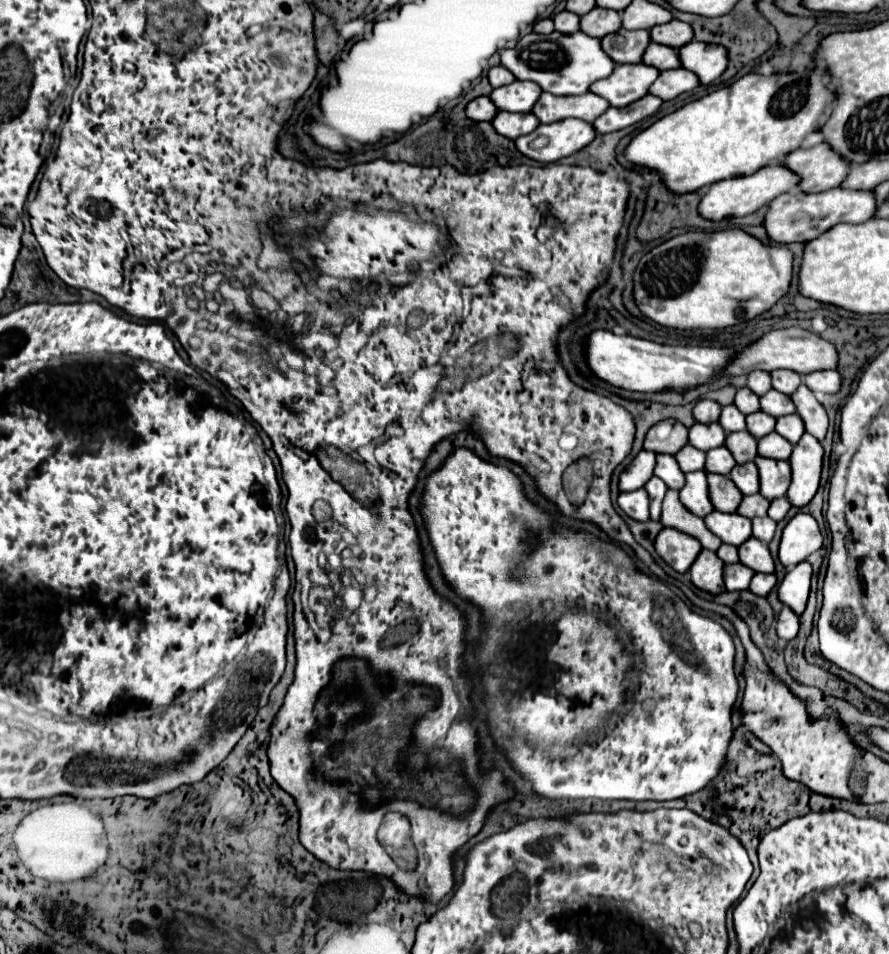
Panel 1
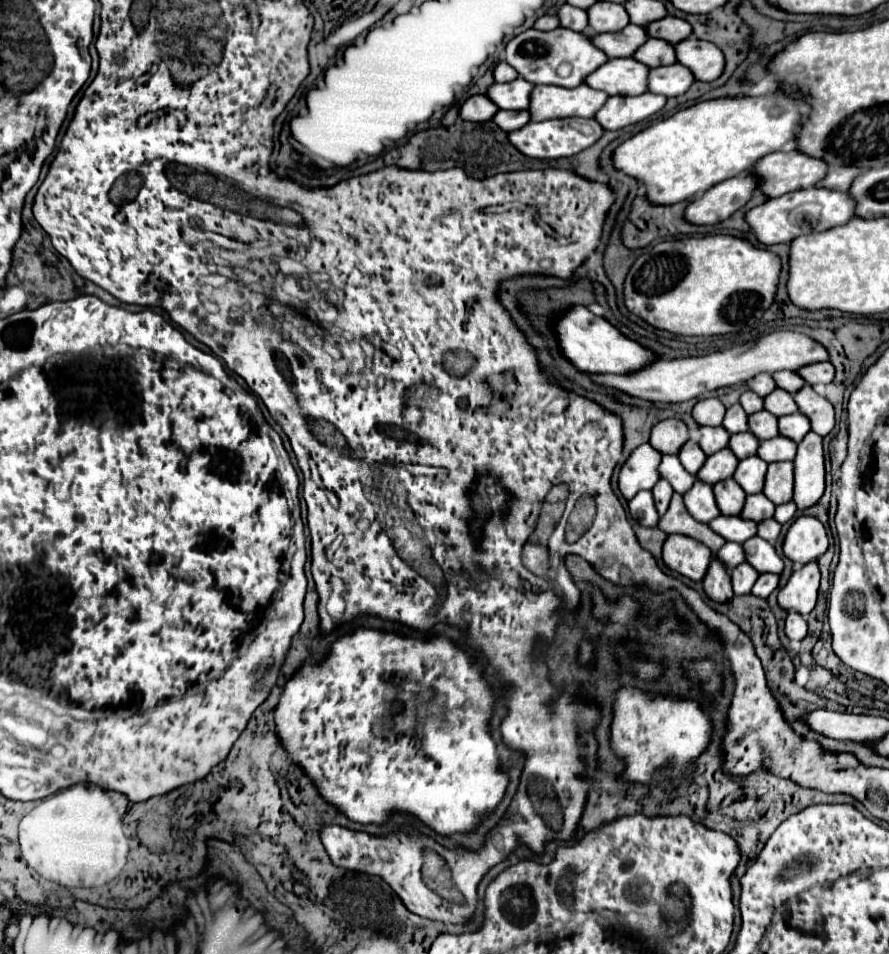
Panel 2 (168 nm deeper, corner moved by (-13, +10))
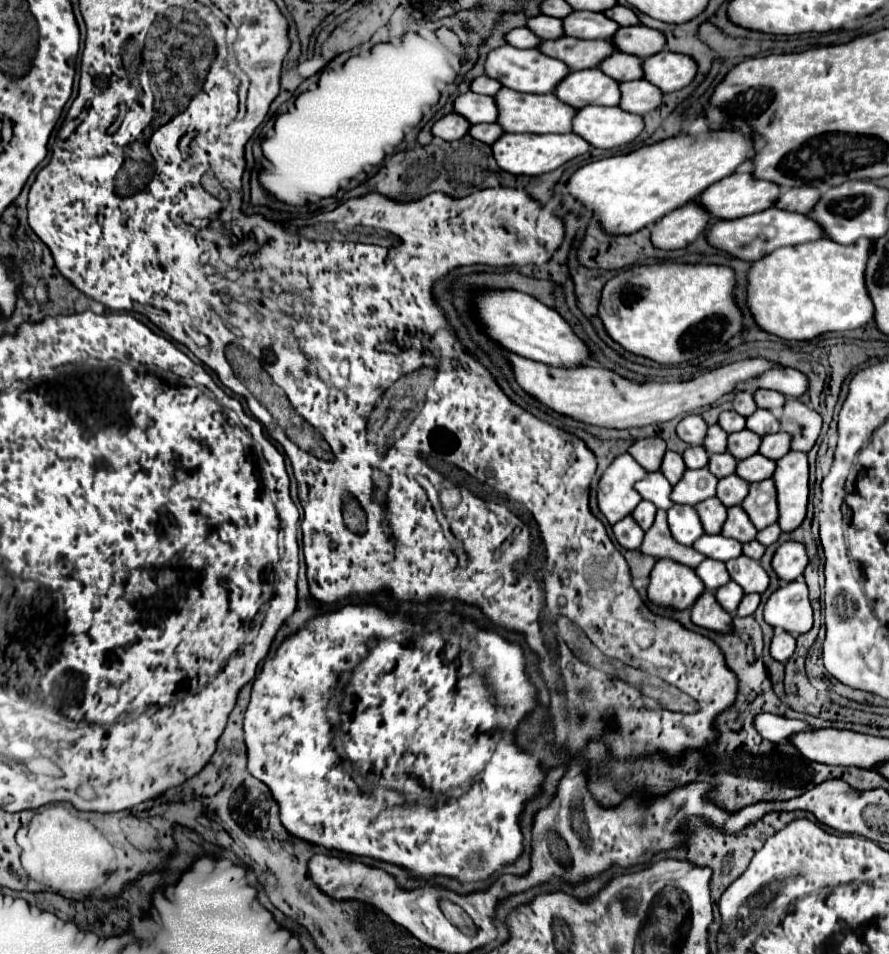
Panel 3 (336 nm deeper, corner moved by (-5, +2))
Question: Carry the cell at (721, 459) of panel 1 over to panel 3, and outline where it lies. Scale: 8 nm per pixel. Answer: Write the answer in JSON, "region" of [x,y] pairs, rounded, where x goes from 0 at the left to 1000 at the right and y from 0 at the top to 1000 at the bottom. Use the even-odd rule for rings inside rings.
{"region":[[[772,493],[765,505],[758,509],[754,524],[758,528],[774,528],[783,530],[785,526],[801,522],[805,518],[805,507],[808,503],[794,493]]]}

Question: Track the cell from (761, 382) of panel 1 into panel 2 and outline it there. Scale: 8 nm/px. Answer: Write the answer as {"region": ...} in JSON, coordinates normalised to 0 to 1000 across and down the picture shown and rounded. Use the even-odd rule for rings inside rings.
{"region":[[[853,392],[853,394],[848,396],[846,409],[848,409],[850,413],[862,415],[862,413],[866,413],[871,407],[873,407],[873,400],[871,400],[871,396],[868,396],[866,392]]]}

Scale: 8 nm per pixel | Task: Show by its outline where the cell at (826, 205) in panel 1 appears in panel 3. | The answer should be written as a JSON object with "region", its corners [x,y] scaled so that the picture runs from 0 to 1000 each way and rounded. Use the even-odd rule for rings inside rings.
{"region":[[[864,218],[859,222],[844,224],[839,229],[812,231],[812,233],[801,235],[796,245],[794,245],[794,254],[801,260],[821,266],[823,270],[839,273],[839,275],[850,275],[850,273],[864,268],[866,264],[871,264],[873,260],[893,258],[893,256],[902,256],[902,254],[913,254],[913,252],[920,252],[922,247],[925,247],[925,243],[920,243],[918,233],[913,233],[904,224],[893,224],[893,222],[884,222],[884,220]]]}

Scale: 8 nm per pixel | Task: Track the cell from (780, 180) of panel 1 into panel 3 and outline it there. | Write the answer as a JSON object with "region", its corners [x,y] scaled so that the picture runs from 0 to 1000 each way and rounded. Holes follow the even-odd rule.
{"region":[[[774,212],[772,216],[749,224],[731,237],[733,258],[740,262],[765,262],[778,256],[792,245],[799,226],[787,220],[785,214]]]}

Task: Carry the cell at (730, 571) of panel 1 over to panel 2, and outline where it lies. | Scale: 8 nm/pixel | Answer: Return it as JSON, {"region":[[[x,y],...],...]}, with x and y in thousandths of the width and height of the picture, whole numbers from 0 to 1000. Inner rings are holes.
{"region":[[[841,589],[830,591],[823,600],[823,614],[826,614],[826,623],[841,623],[853,606],[853,600],[848,595],[841,593]]]}

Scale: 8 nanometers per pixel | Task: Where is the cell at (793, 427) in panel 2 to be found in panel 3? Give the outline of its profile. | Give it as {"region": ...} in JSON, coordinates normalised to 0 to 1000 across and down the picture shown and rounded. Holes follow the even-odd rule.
{"region":[[[864,455],[862,459],[857,459],[857,465],[855,465],[855,476],[862,478],[862,480],[868,480],[868,482],[875,482],[880,480],[884,474],[889,472],[889,459],[884,459],[884,455]]]}

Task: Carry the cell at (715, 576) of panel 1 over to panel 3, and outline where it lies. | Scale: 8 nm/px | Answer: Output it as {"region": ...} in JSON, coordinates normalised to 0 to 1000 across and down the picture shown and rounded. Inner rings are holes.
{"region":[[[790,623],[790,627],[778,635],[778,652],[787,658],[801,660],[805,665],[819,665],[823,658],[823,646],[817,644],[801,623]]]}

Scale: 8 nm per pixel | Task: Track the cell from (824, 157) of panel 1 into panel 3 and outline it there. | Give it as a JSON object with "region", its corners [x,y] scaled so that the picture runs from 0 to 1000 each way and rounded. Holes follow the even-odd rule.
{"region":[[[823,182],[812,187],[810,191],[803,191],[803,195],[794,197],[787,205],[781,208],[781,212],[787,214],[801,229],[826,231],[826,229],[835,229],[835,226],[850,224],[866,218],[875,210],[875,201],[877,201],[875,195],[868,195],[866,191],[848,189],[844,187],[844,182]]]}

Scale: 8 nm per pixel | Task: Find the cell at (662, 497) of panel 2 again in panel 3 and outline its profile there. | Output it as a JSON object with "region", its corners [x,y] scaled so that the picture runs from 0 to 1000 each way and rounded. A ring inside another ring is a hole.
{"region":[[[722,524],[722,526],[713,532],[713,537],[711,537],[713,547],[715,547],[724,558],[733,551],[736,541],[738,541],[738,530],[733,530],[733,526],[724,526],[724,524]]]}

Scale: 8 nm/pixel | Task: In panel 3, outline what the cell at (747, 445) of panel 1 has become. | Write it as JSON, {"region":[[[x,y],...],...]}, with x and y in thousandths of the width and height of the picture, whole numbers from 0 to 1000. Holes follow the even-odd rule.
{"region":[[[814,474],[814,476],[801,476],[799,484],[796,484],[796,493],[810,503],[810,501],[817,501],[817,499],[826,497],[828,486],[830,486],[828,480],[823,480],[819,474]]]}

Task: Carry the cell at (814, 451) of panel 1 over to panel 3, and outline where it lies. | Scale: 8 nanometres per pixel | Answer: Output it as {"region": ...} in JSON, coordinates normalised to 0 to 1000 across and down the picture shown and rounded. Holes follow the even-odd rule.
{"region":[[[886,474],[873,484],[868,499],[875,524],[875,551],[880,558],[895,556],[909,528],[909,480],[907,476]]]}

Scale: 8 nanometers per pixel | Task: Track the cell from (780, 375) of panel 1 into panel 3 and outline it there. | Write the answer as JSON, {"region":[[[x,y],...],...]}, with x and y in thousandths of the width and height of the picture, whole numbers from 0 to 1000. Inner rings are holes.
{"region":[[[850,409],[848,421],[850,421],[853,428],[875,432],[882,426],[882,415],[875,413],[875,411],[871,411],[871,409]]]}

